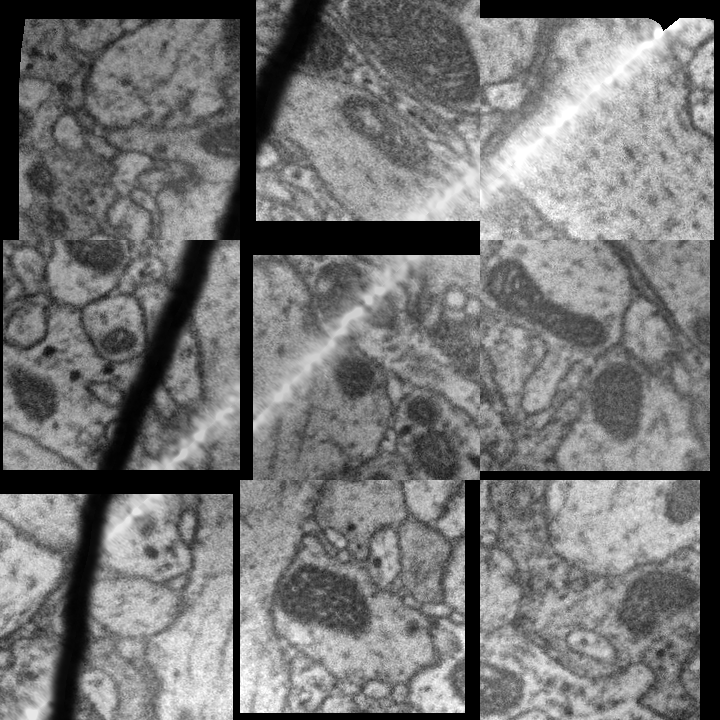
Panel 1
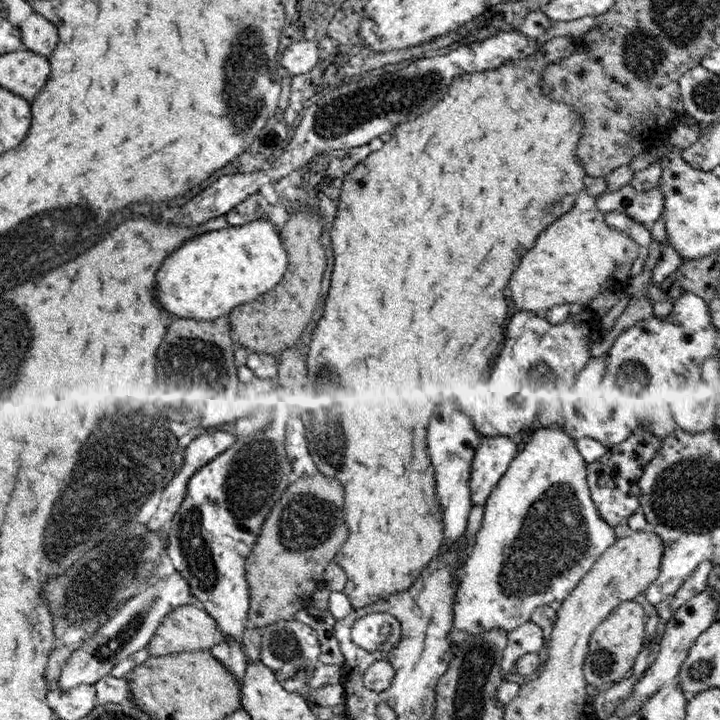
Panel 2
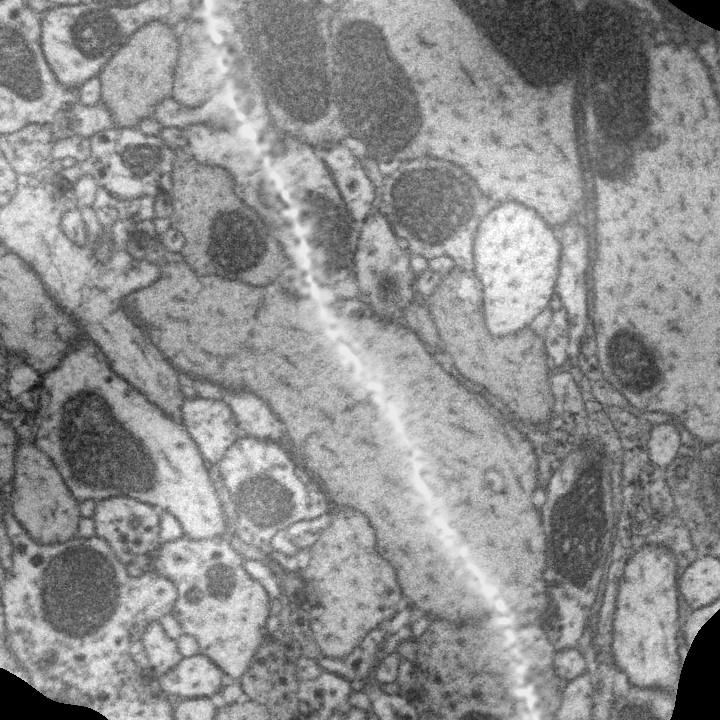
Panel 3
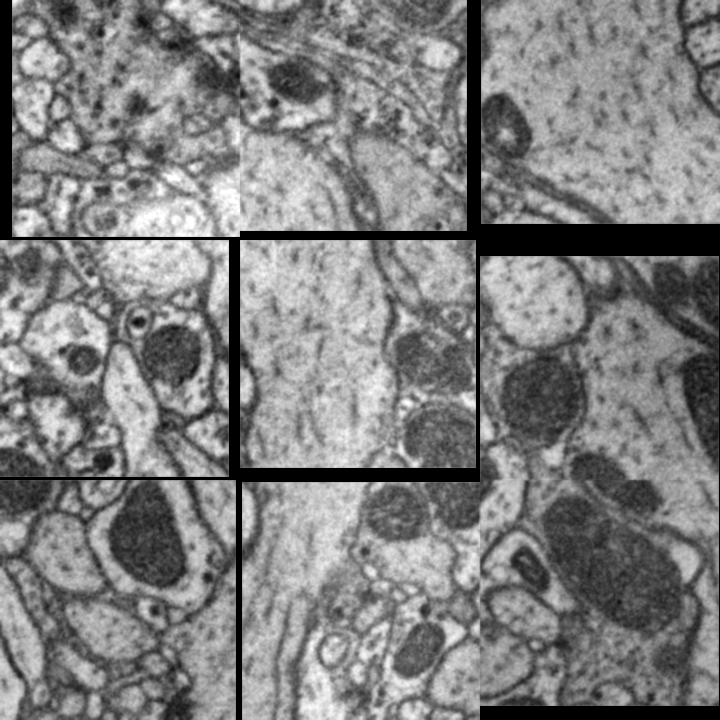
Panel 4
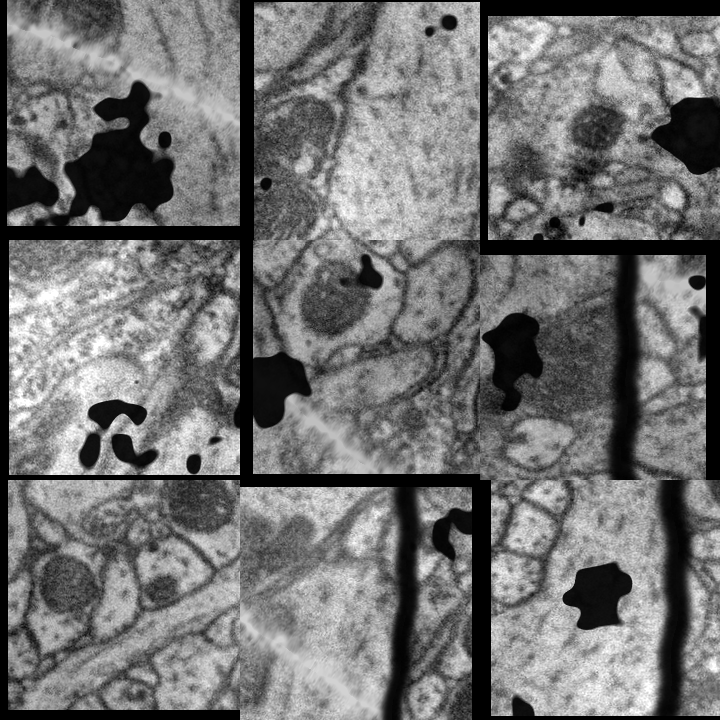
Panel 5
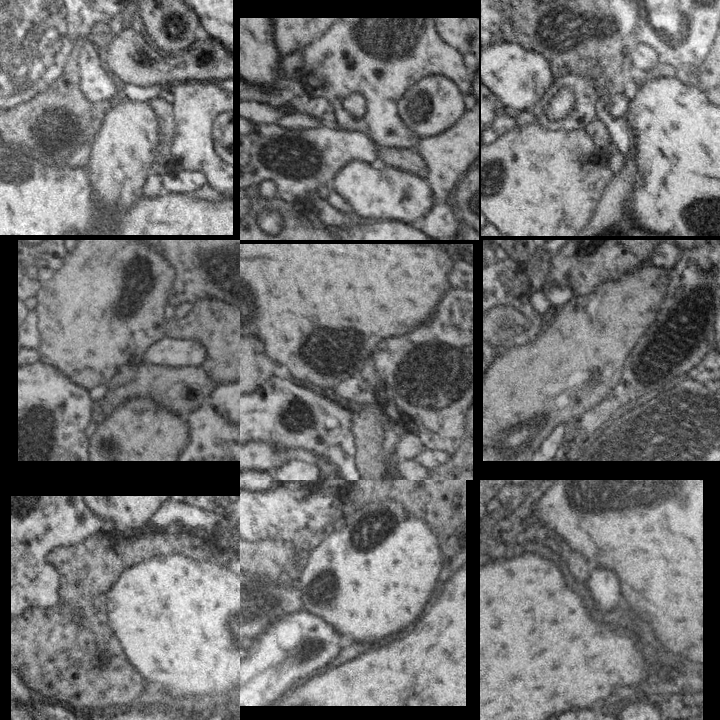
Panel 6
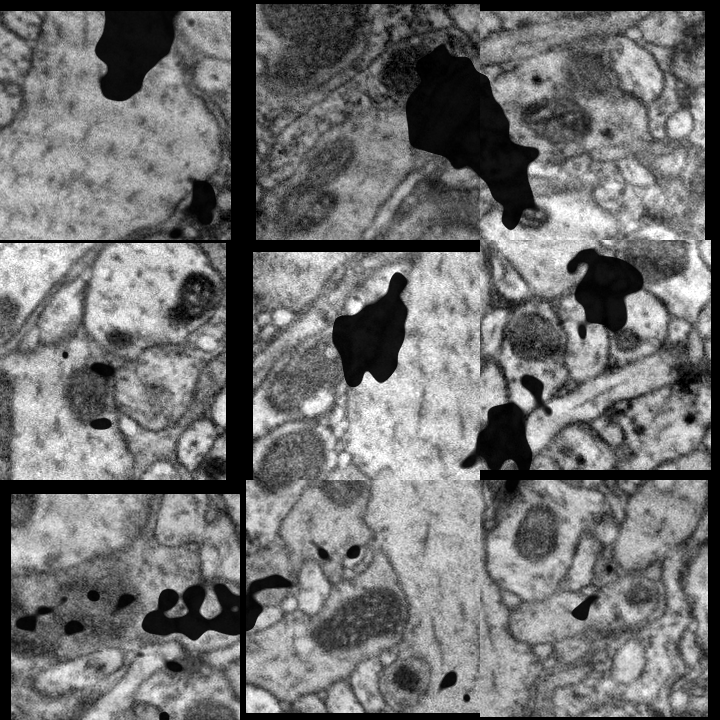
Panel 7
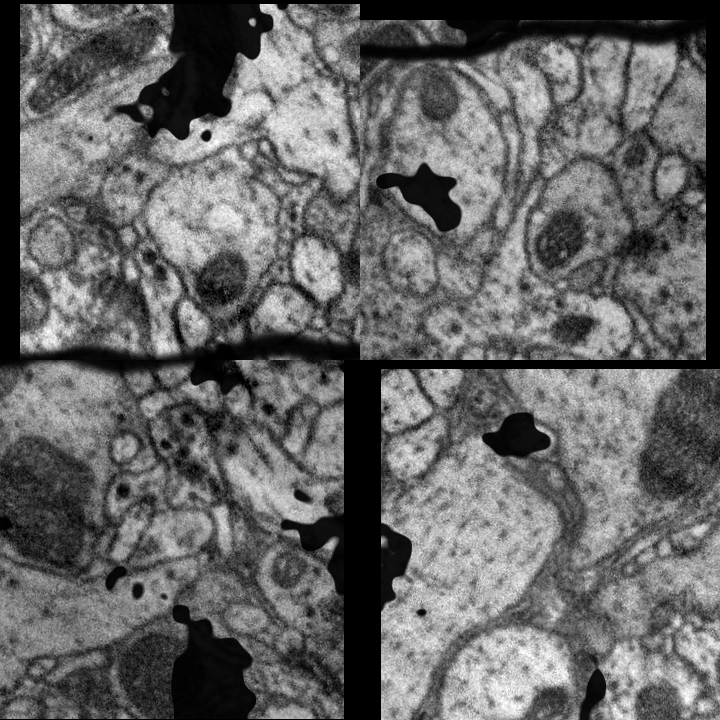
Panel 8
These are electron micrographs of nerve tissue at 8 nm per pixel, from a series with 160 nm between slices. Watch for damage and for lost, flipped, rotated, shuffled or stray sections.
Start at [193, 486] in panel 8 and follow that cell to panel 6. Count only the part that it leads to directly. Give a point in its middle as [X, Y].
[296, 162]

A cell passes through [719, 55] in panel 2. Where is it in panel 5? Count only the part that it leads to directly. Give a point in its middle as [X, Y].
[681, 87]

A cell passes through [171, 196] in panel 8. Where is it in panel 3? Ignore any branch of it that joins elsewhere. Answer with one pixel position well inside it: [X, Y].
[348, 588]

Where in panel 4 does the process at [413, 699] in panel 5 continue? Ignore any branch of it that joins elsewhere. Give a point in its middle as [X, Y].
[512, 469]

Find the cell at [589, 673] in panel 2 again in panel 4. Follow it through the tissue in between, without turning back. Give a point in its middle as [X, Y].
[109, 633]

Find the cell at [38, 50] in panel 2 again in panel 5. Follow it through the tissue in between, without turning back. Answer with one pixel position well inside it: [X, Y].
[550, 496]

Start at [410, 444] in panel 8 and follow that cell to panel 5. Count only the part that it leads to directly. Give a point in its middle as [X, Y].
[512, 578]

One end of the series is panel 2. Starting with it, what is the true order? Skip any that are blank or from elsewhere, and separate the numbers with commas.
2, 3, 4, 5, 7, 1, 6, 8

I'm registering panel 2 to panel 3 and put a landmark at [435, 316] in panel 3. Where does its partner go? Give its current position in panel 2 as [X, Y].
[287, 321]

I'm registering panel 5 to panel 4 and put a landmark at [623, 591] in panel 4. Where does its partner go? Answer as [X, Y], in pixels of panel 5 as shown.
[584, 376]

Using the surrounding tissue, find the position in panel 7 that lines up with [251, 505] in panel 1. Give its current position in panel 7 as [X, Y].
[441, 524]

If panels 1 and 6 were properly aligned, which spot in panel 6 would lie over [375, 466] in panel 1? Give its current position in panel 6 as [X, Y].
[249, 360]

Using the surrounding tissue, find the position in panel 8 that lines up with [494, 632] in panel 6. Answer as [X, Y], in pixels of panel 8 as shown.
[496, 545]

